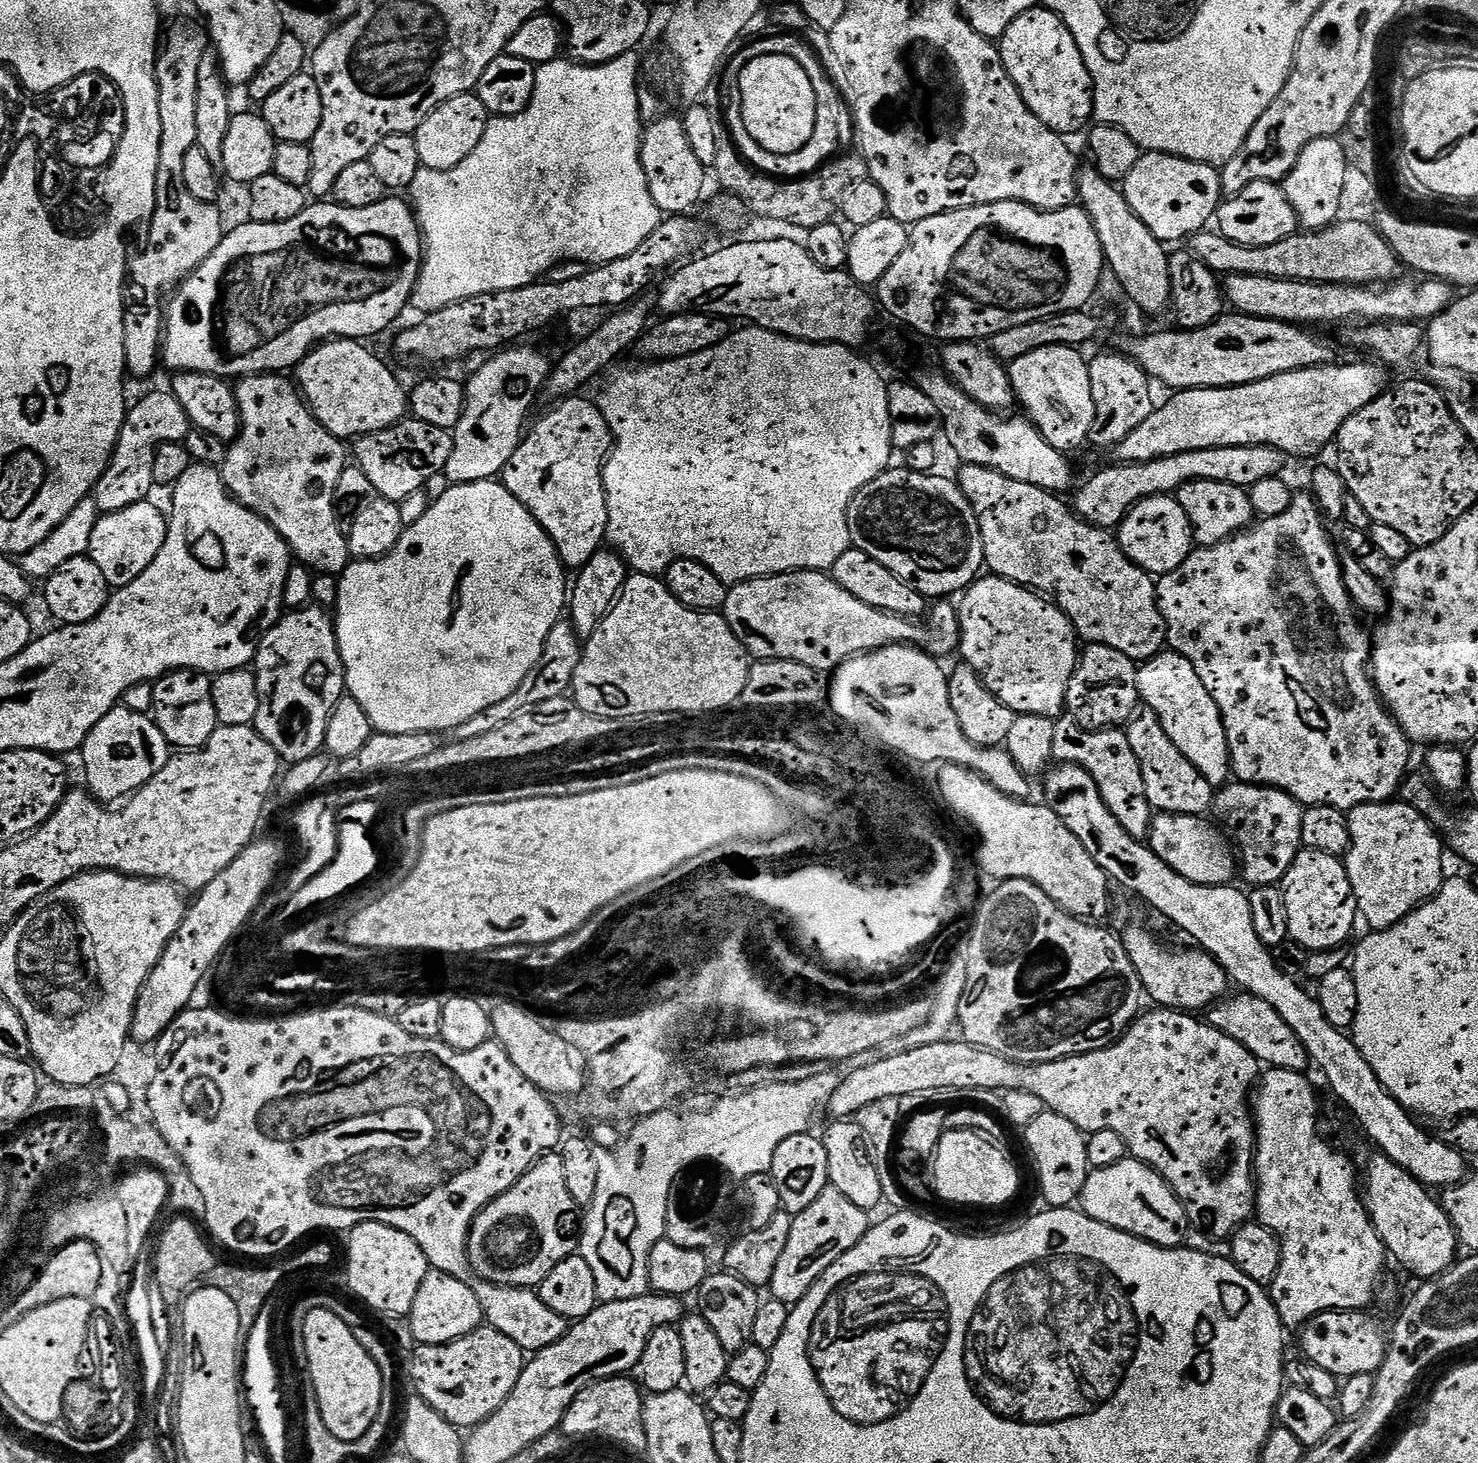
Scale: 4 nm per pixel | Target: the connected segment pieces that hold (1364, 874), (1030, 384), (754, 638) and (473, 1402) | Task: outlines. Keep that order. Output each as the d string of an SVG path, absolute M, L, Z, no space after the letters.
M1403 802L1363 804L1348 812L1348 825L1352 845L1344 860L1344 869L1348 871L1350 886L1354 890L1357 913L1362 917L1363 923L1365 920L1369 924L1369 929L1392 928L1405 920L1415 908L1439 894L1446 879L1446 848L1442 843L1441 833L1432 821L1426 819L1418 810L1414 810L1414 806Z
M1042 346L1042 350L1030 350L1030 354L1022 354L1022 358L1007 365L1015 403L1024 407L1023 415L1032 421L1042 438L1065 454L1087 445L1096 424L1089 361L1082 353L1080 348L1070 346Z
M827 571L784 572L780 576L761 576L754 580L744 580L728 588L728 597L722 609L724 620L734 630L738 642L748 651L749 657L756 660L789 660L812 668L818 674L831 673L840 664L861 652L875 652L891 644L911 644L922 648L936 658L955 653L960 647L960 617L958 608L952 602L936 602L930 608L928 624L920 624L919 619L895 616L883 612L864 602L858 602L854 594L842 590Z
M487 1324L476 1328L469 1335L446 1344L421 1344L417 1345L412 1357L412 1384L415 1395L421 1396L434 1410L438 1410L451 1424L461 1430L471 1430L481 1424L490 1414L498 1410L502 1402L513 1392L521 1377L526 1363L526 1354L501 1331L494 1330Z

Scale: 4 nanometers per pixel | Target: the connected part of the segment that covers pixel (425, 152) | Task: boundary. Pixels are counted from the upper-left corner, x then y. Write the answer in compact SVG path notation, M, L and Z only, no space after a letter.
M463 92L460 96L442 102L442 106L435 108L414 133L421 168L454 170L458 162L470 158L470 154L478 150L478 142L482 142L482 134L486 134L489 119L486 106L482 106L480 97L472 92Z

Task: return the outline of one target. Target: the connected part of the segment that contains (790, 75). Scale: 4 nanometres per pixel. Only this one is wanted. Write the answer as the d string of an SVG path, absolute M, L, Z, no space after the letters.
M762 56L754 58L740 72L738 107L750 138L767 152L789 156L814 134L816 95L810 78L795 58Z

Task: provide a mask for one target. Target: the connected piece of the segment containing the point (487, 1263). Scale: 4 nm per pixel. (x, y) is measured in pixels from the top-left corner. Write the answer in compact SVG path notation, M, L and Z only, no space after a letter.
M559 1151L548 1152L540 1157L510 1190L494 1198L472 1220L472 1229L468 1231L468 1261L477 1276L486 1282L494 1282L511 1288L539 1289L540 1284L567 1256L577 1255L582 1231L581 1213L576 1213L578 1206L574 1194L566 1187L566 1173L562 1171L562 1158Z

